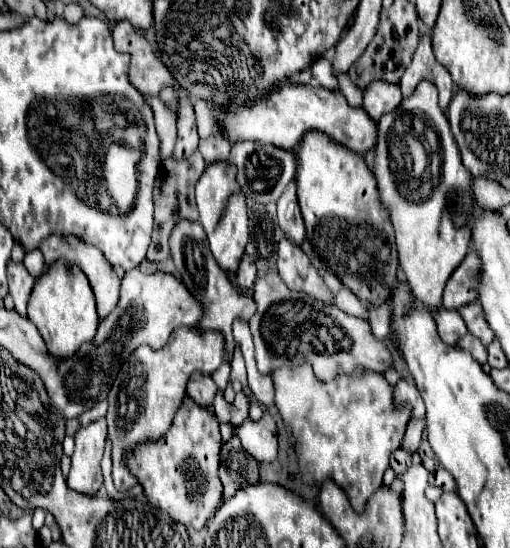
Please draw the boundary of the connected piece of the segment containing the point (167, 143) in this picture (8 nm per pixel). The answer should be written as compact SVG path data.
M147 97L147 103L153 107L155 121L157 121L157 133L161 139L161 155L169 157L175 149L175 139L177 139L177 113L163 105L159 97Z

